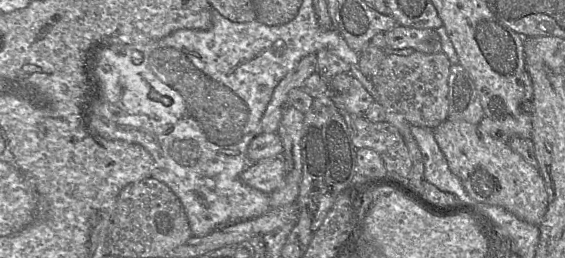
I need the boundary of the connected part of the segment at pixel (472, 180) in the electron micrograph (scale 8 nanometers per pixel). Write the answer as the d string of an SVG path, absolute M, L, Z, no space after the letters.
M447 119L433 133L450 171L460 179L471 198L502 207L529 224L541 224L548 208L548 194L538 168L527 163L508 143L485 133L479 124Z

